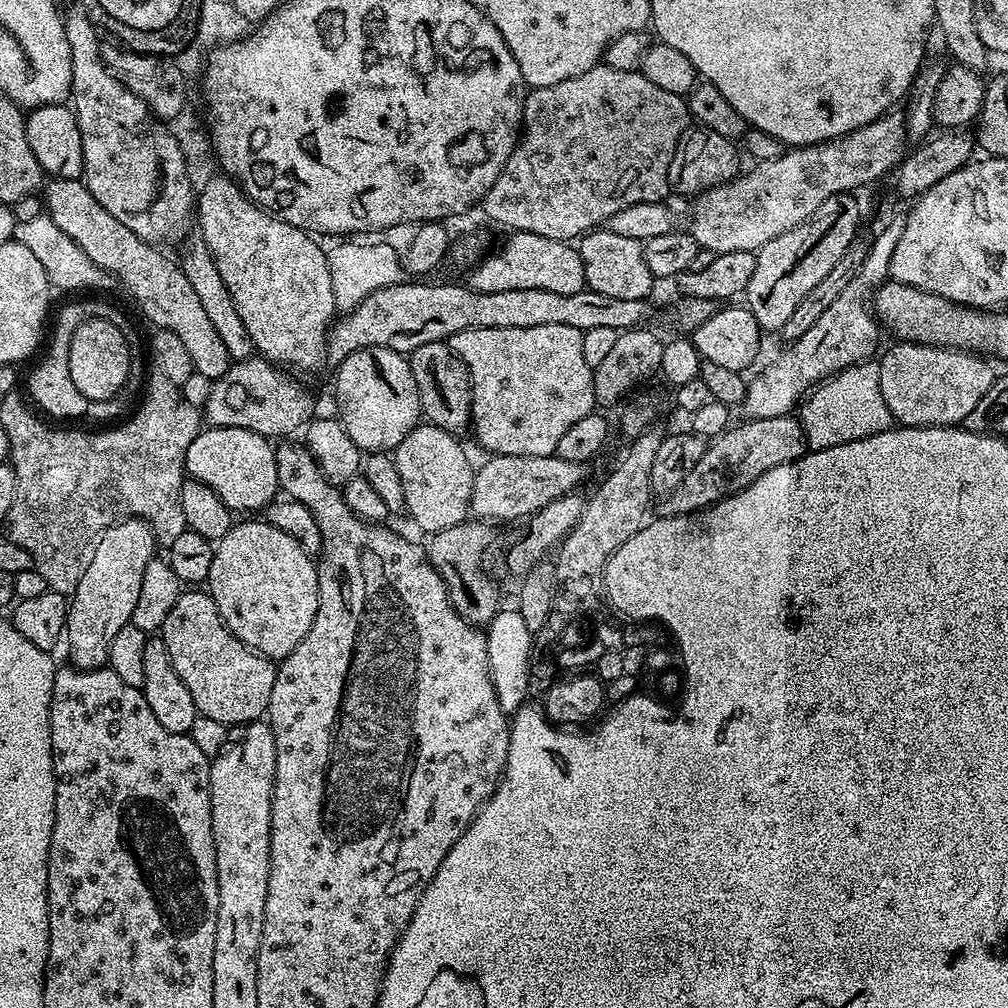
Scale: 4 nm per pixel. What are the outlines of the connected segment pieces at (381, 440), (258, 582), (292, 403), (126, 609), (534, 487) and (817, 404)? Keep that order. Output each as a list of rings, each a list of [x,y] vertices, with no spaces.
[[[363,348],[350,354],[335,369],[336,372],[336,408],[338,419],[343,424],[346,434],[354,438],[361,453],[391,453],[410,434],[410,430],[421,423],[420,399],[418,386],[414,386],[414,374],[408,365],[408,356],[389,348]]]
[[[244,518],[233,523],[232,528],[215,545],[210,574],[206,581],[206,591],[211,596],[218,614],[227,626],[247,648],[273,662],[279,662],[290,655],[306,638],[314,618],[318,614],[318,564],[315,559],[298,546],[290,534],[275,528],[263,518]]]
[[[263,358],[233,363],[226,374],[213,379],[210,398],[202,409],[203,419],[213,428],[241,428],[269,438],[291,437],[291,432],[299,433],[314,416],[311,394],[291,378],[283,367]]]
[[[125,518],[111,524],[96,541],[94,558],[82,573],[78,586],[70,593],[66,644],[68,656],[78,668],[103,668],[108,663],[110,642],[122,626],[132,623],[134,605],[142,594],[146,566],[157,555],[158,541],[152,527],[139,518]]]
[[[492,456],[475,469],[470,512],[477,521],[520,520],[543,510],[558,498],[575,493],[584,480],[585,465],[551,456]]]
[[[879,363],[856,364],[813,388],[799,405],[798,419],[812,450],[842,446],[893,427],[892,415],[882,398]]]

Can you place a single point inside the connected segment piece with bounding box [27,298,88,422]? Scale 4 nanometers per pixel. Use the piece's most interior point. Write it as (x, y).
(52, 390)

